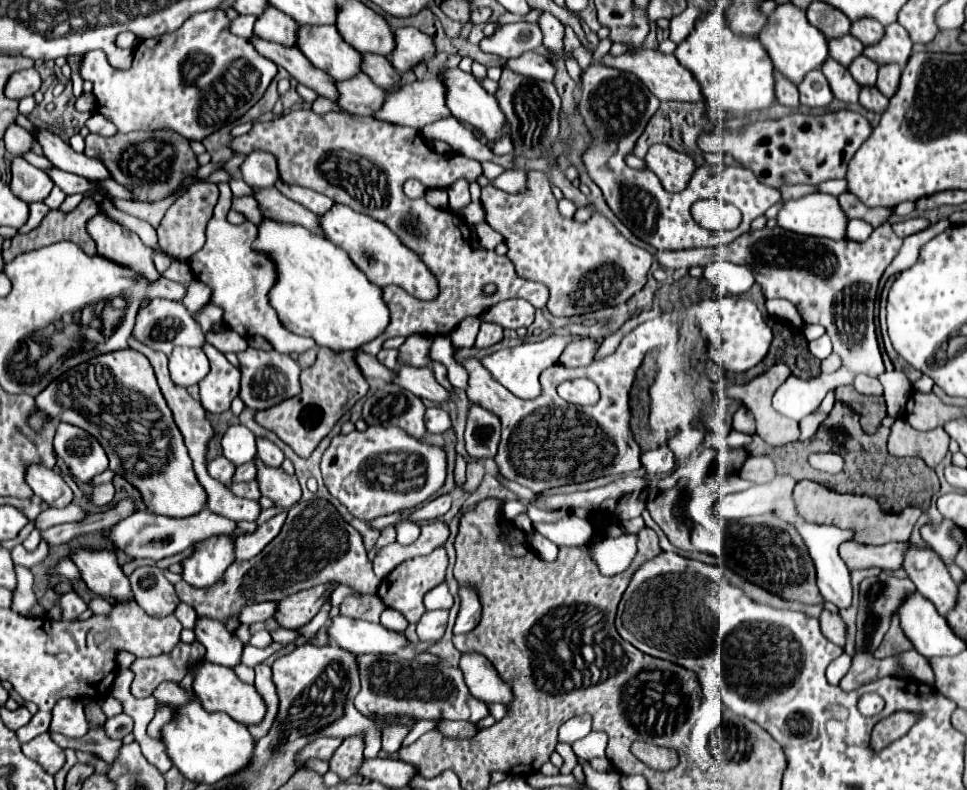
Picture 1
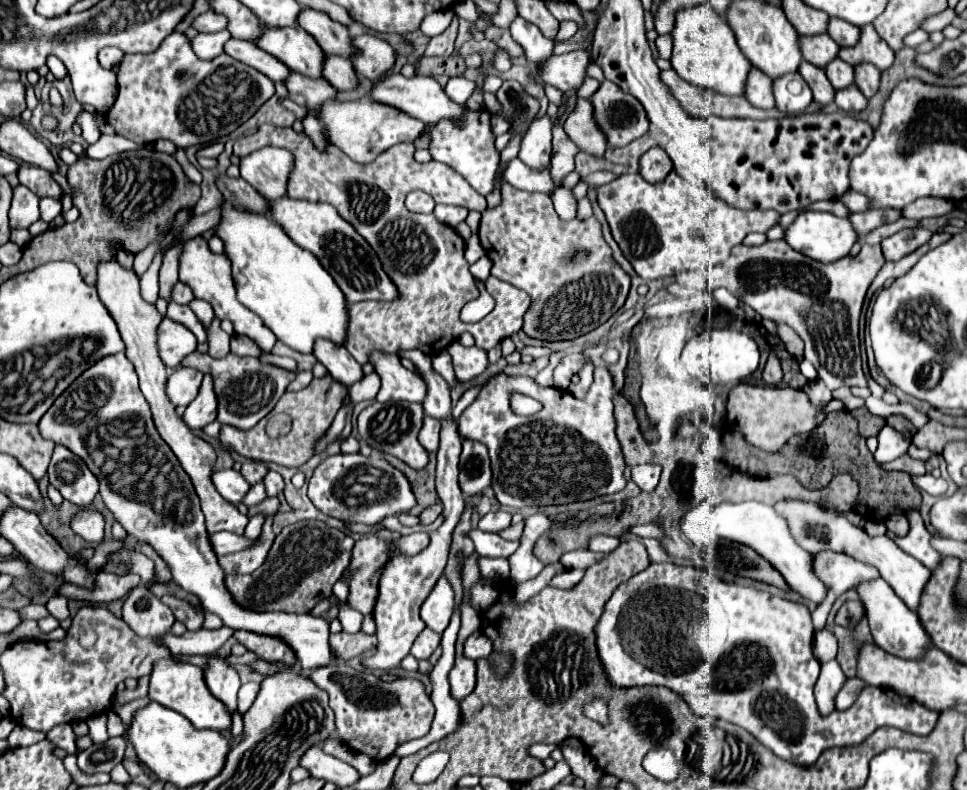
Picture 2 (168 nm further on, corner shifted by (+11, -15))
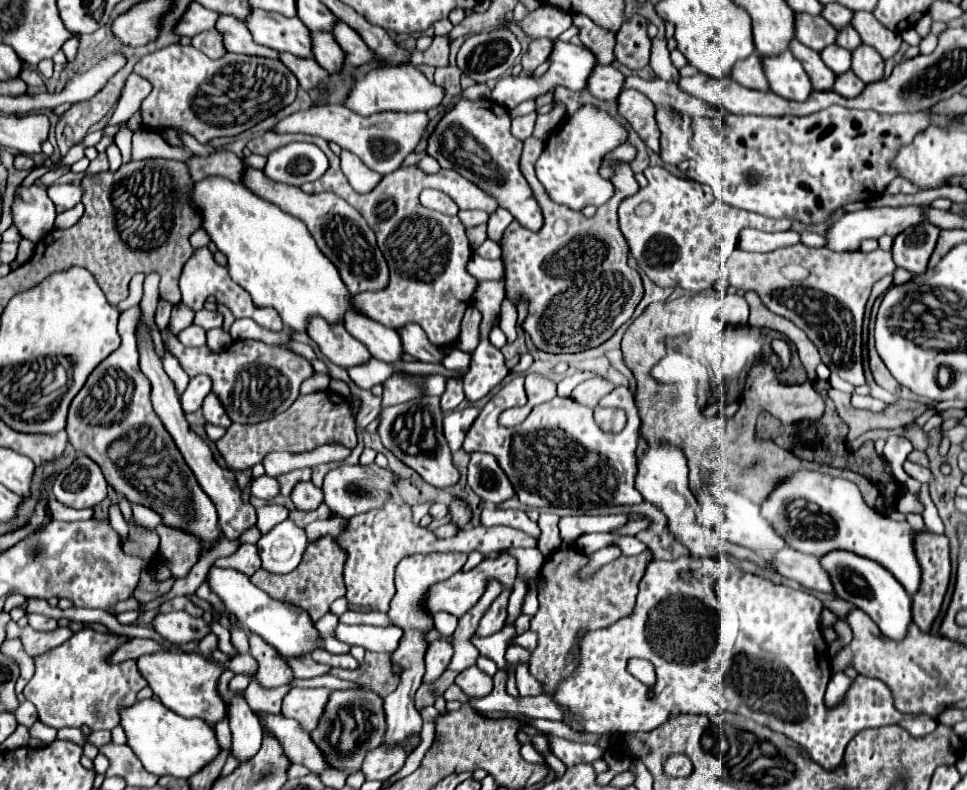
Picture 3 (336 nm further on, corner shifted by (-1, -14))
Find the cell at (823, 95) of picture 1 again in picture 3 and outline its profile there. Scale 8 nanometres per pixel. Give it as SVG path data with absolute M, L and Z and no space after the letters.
M782 51L778 57L772 59L764 59L760 55L760 59L764 63L764 75L768 75L768 85L776 95L794 101L808 99L812 85L804 67L790 51Z

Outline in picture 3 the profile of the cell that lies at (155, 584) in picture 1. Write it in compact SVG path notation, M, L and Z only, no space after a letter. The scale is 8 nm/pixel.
M184 611L156 615L152 625L164 639L178 645L200 641L210 633L210 623L206 623L202 617L192 617Z

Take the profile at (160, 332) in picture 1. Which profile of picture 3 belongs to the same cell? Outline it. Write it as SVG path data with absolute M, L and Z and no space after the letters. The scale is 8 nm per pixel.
M190 325L178 335L178 339L186 347L202 347L202 345L206 345L206 331L198 325Z

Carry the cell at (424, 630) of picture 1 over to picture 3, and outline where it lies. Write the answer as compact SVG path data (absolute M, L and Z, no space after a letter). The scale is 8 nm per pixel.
M446 641L430 643L428 651L426 651L426 657L424 657L424 661L426 661L424 683L434 683L446 671L452 655L454 655L454 649Z

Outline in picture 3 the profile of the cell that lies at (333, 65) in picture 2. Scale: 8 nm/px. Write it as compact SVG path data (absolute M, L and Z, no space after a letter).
M312 31L312 55L328 71L338 73L344 65L344 53L330 31Z

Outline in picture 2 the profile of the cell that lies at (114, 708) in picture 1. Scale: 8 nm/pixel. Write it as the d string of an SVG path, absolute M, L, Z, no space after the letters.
M108 710L108 736L120 736L124 732L124 724L114 710Z

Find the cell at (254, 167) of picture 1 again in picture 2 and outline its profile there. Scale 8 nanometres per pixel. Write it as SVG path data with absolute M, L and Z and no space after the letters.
M260 148L240 160L240 176L266 200L276 202L286 194L286 180L294 158L284 148Z

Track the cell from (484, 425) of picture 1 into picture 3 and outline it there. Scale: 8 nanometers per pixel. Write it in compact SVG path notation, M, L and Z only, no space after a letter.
M472 453L468 465L468 485L486 503L504 503L514 495L514 487L496 459L488 453Z

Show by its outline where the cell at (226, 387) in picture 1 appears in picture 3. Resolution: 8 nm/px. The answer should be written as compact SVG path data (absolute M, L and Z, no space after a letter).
M210 393L206 399L204 399L204 405L202 405L202 413L204 413L204 419L212 425L220 425L220 427L228 427L232 421L228 419L222 403L218 401L218 397L214 393Z

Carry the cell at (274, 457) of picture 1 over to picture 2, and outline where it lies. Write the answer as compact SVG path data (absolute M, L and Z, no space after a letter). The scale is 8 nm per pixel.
M268 470L268 474L264 476L262 484L264 484L268 496L276 496L276 494L284 488L284 480L282 480L282 476L280 476L278 472L274 472L274 470Z

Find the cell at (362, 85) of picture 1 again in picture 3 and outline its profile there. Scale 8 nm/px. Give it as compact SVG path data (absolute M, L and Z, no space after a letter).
M280 53L280 61L298 77L300 87L310 91L316 85L320 85L328 73L314 61L314 59L300 59L296 55L288 55L288 53Z

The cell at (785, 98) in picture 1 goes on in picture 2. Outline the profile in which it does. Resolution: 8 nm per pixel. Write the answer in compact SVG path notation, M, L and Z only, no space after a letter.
M752 68L746 84L746 100L762 110L776 108L774 96L772 96L772 78L768 78L758 68Z

